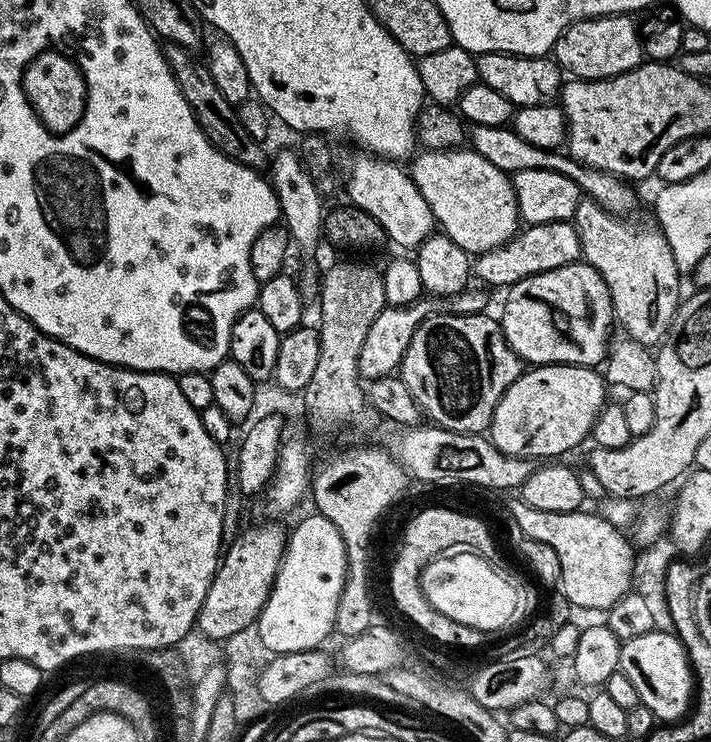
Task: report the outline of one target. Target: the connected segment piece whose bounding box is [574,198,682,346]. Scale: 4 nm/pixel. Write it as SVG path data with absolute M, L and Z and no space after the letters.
M589 198L581 199L574 217L583 263L602 274L612 299L612 314L623 335L645 346L656 346L668 334L682 303L682 273L659 227L635 224L632 218L616 216Z

